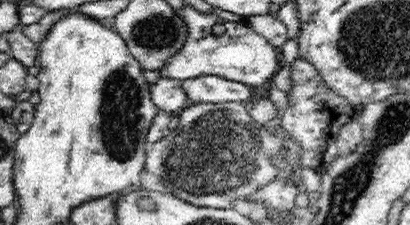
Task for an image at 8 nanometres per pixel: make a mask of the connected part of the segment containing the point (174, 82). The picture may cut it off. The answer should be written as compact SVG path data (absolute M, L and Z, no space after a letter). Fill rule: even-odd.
M161 78L149 85L151 85L148 88L150 100L154 102L154 106L163 115L171 115L189 103L186 95L183 95L183 91L181 91L178 79Z

